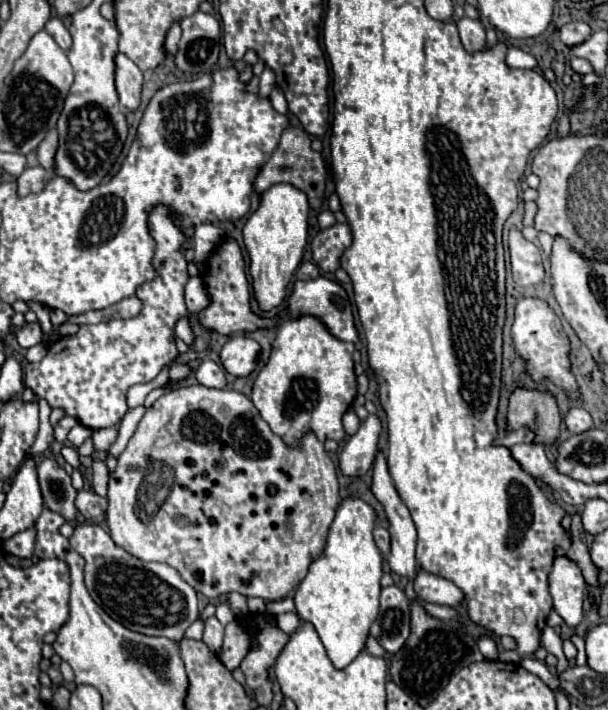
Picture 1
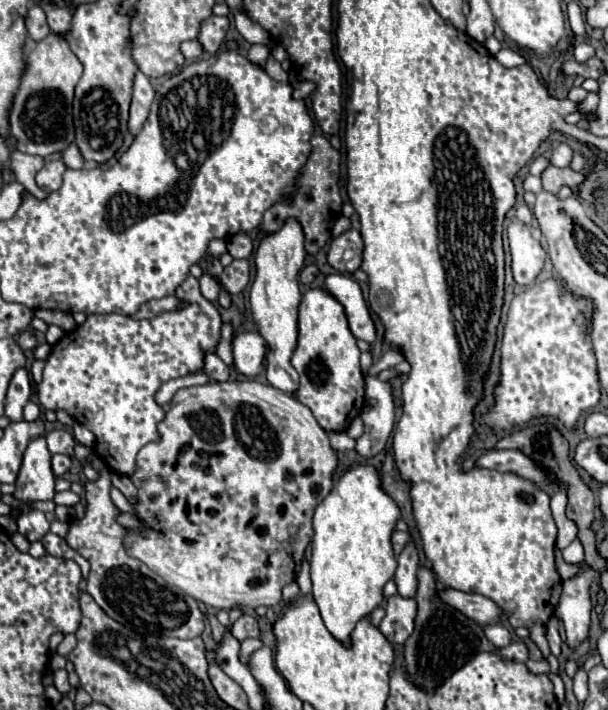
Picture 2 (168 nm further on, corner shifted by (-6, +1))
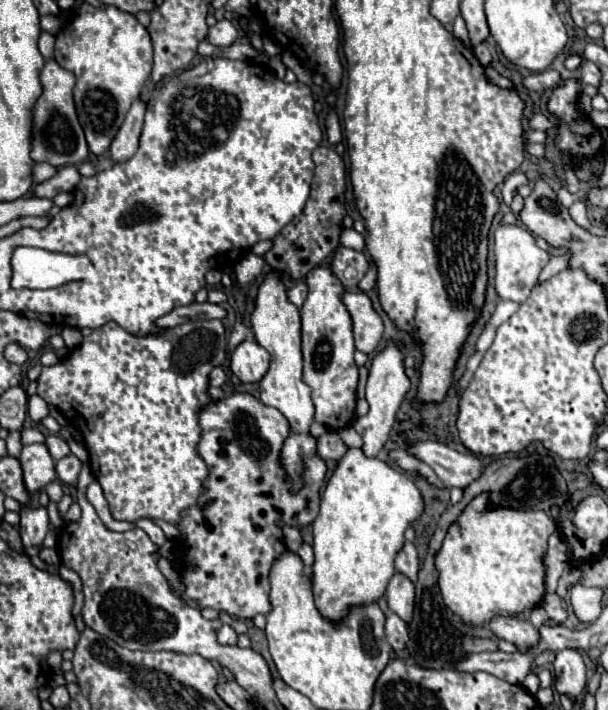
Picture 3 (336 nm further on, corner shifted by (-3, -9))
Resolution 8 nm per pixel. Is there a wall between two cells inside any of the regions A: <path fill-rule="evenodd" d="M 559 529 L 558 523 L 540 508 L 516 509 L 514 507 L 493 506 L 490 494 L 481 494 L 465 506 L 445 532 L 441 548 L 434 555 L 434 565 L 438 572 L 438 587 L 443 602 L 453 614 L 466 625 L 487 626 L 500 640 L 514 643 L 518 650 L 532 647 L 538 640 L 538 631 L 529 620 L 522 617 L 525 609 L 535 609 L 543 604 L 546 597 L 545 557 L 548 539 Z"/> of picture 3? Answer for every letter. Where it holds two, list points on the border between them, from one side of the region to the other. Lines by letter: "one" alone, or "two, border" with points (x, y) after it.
A: two, border (521, 617), (495, 615), (486, 624)

